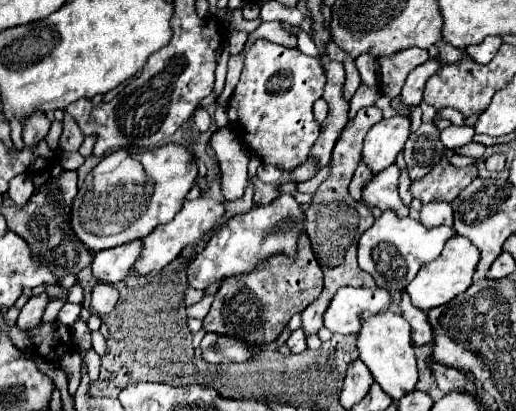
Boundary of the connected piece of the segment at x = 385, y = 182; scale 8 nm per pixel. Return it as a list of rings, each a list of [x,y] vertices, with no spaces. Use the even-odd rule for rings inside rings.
[[[396,164],[388,166],[382,172],[376,172],[372,180],[364,186],[362,200],[368,206],[378,206],[380,210],[394,208],[398,216],[408,216],[408,208],[402,204],[398,196],[398,176],[400,176],[400,170]]]

